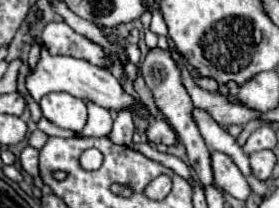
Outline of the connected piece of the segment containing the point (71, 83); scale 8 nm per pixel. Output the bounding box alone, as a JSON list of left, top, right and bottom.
[25,45,135,111]

